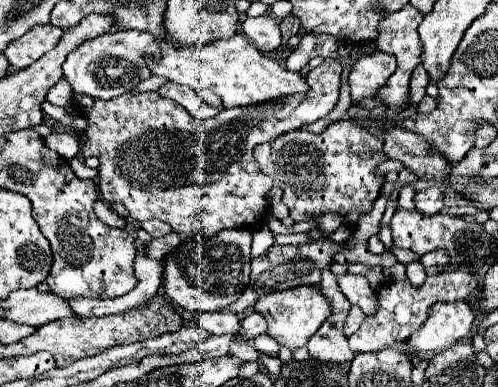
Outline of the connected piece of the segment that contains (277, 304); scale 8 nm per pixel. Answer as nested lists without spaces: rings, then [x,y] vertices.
[[[295,286],[295,290],[265,294],[259,302],[255,302],[255,310],[267,316],[267,334],[293,350],[305,346],[307,340],[319,330],[327,314],[331,314],[331,302],[327,302],[319,286]]]

